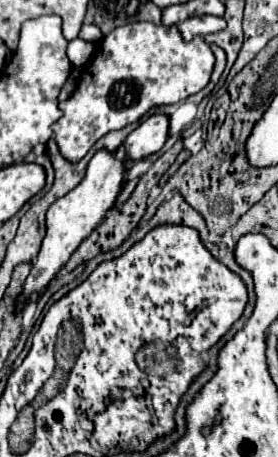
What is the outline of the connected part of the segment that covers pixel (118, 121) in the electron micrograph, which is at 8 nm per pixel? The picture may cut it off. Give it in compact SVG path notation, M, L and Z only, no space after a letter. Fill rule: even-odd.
M143 21L143 23L129 23L113 29L109 35L101 39L97 47L97 55L91 61L91 65L85 71L81 71L75 93L67 101L59 103L63 115L61 119L57 119L57 123L53 123L53 135L57 145L61 145L61 155L75 163L81 157L85 157L91 145L105 133L123 129L125 125L139 121L155 105L179 103L189 95L201 91L209 83L213 61L215 57L209 45L201 37L185 43L185 39L181 39L181 31L177 25L165 27L165 25L153 25L149 21Z

